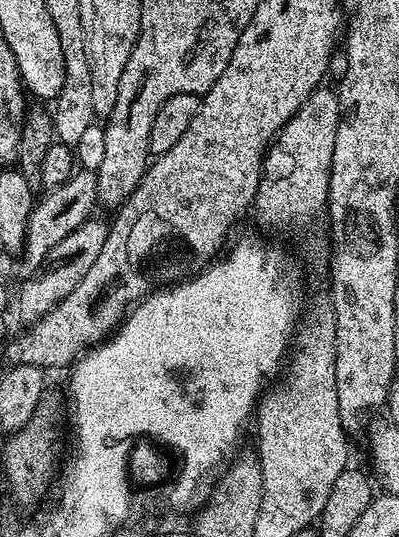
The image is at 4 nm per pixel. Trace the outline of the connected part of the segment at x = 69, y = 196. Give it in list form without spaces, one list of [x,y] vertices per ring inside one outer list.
[[[80,168],[72,173],[66,184],[47,191],[43,196],[45,198],[41,202],[39,199],[30,212],[26,240],[22,247],[22,259],[24,258],[25,271],[28,272],[37,270],[44,263],[54,244],[60,243],[65,236],[70,236],[70,232],[74,232],[74,228],[78,228],[86,219],[93,217],[95,210],[92,209],[97,209],[98,206],[96,201],[98,180],[93,171]]]

